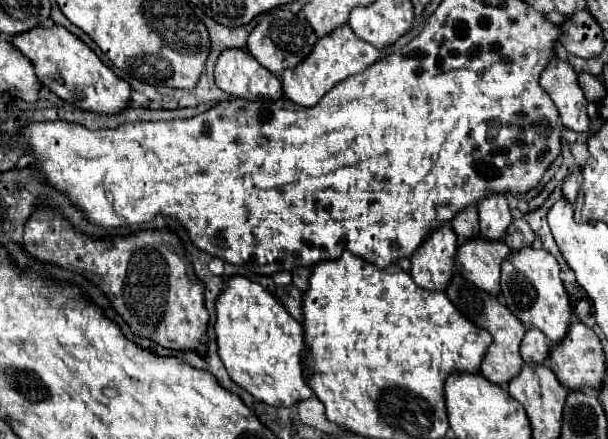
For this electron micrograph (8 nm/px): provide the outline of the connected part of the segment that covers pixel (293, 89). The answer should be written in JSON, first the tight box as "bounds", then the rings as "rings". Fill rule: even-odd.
{"bounds":[282,24,380,106],"rings":[[[348,24],[338,26],[336,30],[332,30],[332,34],[326,34],[316,42],[316,50],[312,50],[312,54],[304,58],[300,66],[294,66],[292,70],[284,70],[282,74],[284,96],[300,106],[314,106],[334,84],[342,82],[352,74],[366,70],[370,64],[374,64],[376,58],[380,58],[380,50],[376,50],[368,42],[362,42]]]}

